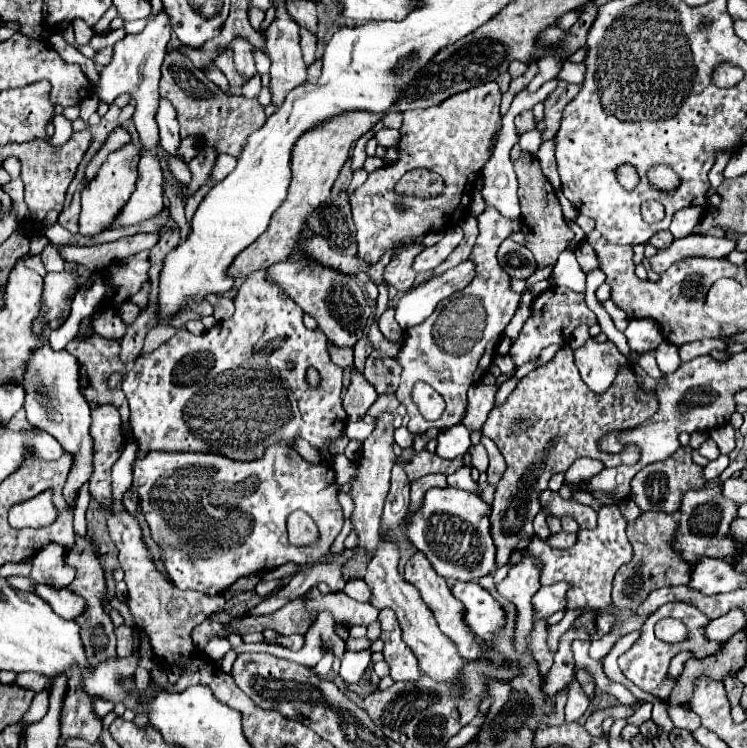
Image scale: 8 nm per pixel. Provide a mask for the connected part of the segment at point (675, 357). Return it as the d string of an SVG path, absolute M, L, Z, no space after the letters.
M663 341L657 349L655 349L655 357L657 357L657 365L663 373L671 373L673 369L679 367L681 359L679 359L679 353L677 353L677 347L673 343L667 343Z

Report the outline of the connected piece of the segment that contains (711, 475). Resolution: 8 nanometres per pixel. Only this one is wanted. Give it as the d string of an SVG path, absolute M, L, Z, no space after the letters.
M719 457L719 459L711 461L711 463L703 469L705 479L715 479L715 477L719 477L727 465L729 465L729 459L727 459L727 457Z

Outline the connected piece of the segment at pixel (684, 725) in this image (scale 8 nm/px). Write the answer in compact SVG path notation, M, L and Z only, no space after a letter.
M668 704L667 713L676 728L687 729L693 732L701 727L700 718L694 712L682 706L671 707Z

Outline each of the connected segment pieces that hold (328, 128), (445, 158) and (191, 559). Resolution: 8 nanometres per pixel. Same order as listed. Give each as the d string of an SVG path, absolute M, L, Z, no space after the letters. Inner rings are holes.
M361 111L345 113L323 125L317 125L315 129L301 135L301 139L295 143L293 153L291 153L293 179L289 185L289 195L283 201L283 205L273 213L269 229L261 237L257 237L257 241L253 241L253 245L249 245L249 249L245 249L241 255L237 255L237 261L233 261L233 265L229 267L231 277L247 277L253 271L267 269L277 261L285 261L285 257L289 257L293 253L293 249L297 245L297 237L301 235L301 231L305 227L305 221L329 197L329 191L331 191L335 179L339 177L341 167L349 159L351 147L379 119L381 119L381 115L373 115L373 113L365 113L365 111L363 113Z
M495 81L461 91L441 105L429 109L403 111L399 159L369 173L367 181L351 195L353 221L357 231L357 257L375 265L385 251L397 247L407 237L421 237L427 233L441 233L453 229L461 217L467 215L471 191L489 159L489 145L493 133L501 127L501 89ZM415 167L429 167L445 181L445 191L435 201L401 201L393 191L395 183Z
M283 443L271 445L261 461L239 463L211 453L159 453L137 457L133 463L133 483L137 491L137 507L145 515L151 537L163 553L165 569L179 589L195 589L217 595L237 577L247 573L271 571L279 565L295 561L297 565L313 565L331 553L331 545L343 527L343 511L337 503L337 483L333 467L307 463L301 455ZM293 511L305 511L319 527L321 539L313 547L295 547L287 541L285 521Z

